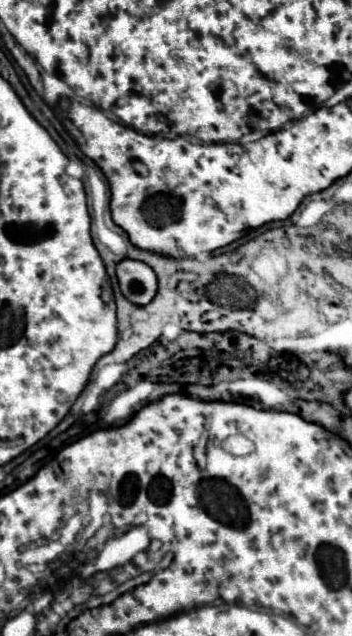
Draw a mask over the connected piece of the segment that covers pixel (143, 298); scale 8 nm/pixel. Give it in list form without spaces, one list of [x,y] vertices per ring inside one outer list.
[[[123,259],[117,265],[117,279],[121,293],[135,305],[147,305],[157,293],[155,271],[143,261]]]

